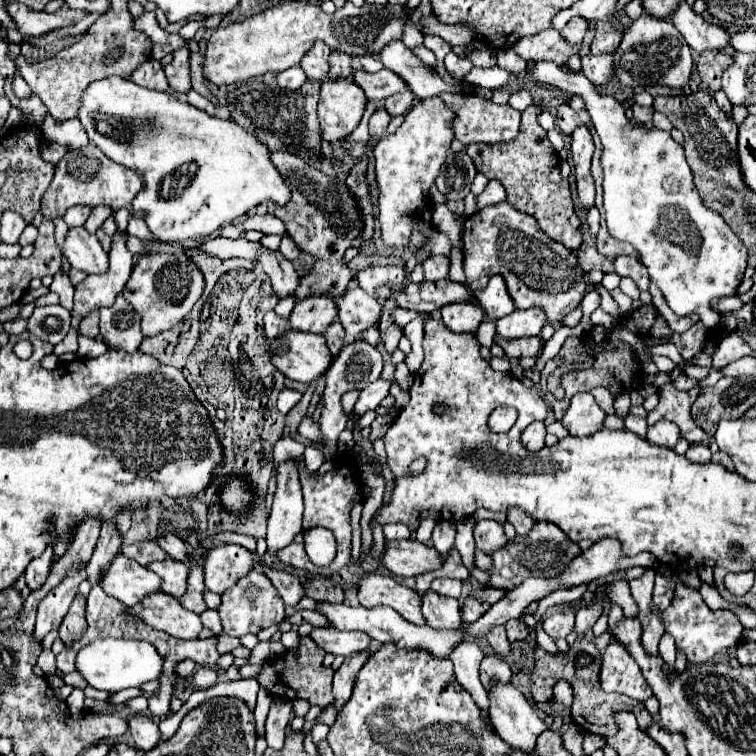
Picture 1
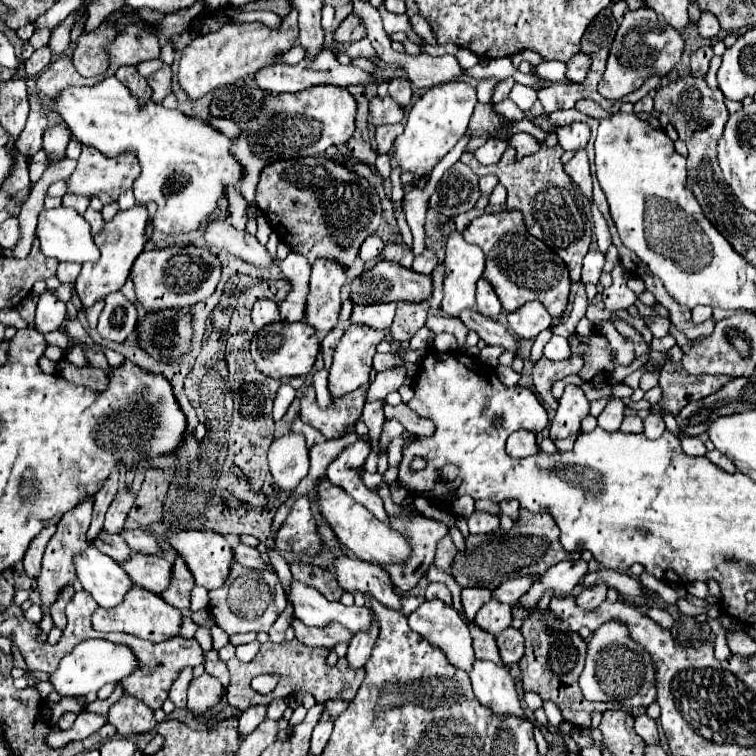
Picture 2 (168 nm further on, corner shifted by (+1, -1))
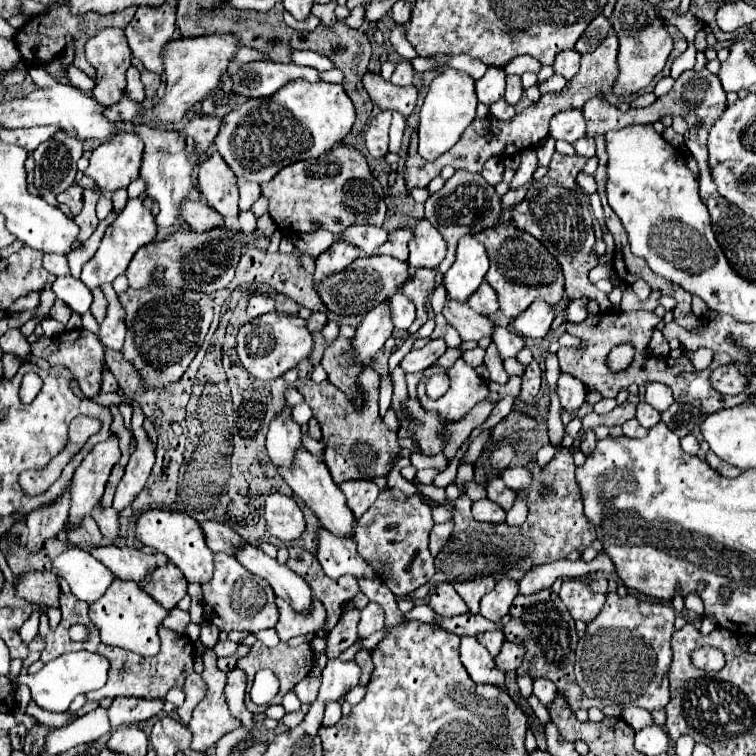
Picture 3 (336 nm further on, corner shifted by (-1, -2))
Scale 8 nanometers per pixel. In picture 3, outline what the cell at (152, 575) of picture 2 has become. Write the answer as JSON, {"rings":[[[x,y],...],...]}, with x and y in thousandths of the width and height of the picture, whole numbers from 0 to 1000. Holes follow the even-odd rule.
{"rings":[[[124,722],[116,728],[124,738],[130,738],[151,762],[161,767],[185,770],[201,751],[206,751],[206,741],[198,730],[190,730],[188,725],[169,725],[169,722]]]}

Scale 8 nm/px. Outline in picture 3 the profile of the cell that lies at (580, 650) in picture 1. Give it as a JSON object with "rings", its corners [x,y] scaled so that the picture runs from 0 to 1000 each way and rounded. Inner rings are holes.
{"rings":[[[712,780],[701,788],[685,786],[675,804],[675,815],[677,820],[664,831],[667,847],[690,852],[696,857],[685,892],[701,892],[704,897],[717,894],[730,899],[738,907],[738,913],[746,915],[757,939],[778,939],[783,934],[796,934],[791,926],[772,921],[770,910],[759,899],[759,860],[765,852],[765,841],[751,804],[743,799],[741,788],[733,780]]]}

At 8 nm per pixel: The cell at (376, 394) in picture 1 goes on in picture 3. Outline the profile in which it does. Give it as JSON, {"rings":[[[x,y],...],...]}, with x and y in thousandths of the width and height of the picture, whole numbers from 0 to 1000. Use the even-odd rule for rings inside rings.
{"rings":[[[569,450],[558,463],[540,466],[537,474],[529,479],[529,484],[537,492],[558,492],[561,487],[571,484],[587,466],[590,466],[590,452],[587,450]]]}

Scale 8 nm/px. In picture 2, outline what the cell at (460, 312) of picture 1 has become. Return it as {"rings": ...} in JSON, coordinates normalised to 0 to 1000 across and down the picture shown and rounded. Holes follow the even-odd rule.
{"rings":[[[595,306],[590,316],[590,369],[585,411],[593,419],[608,419],[614,409],[627,409],[630,372],[640,358],[640,335],[635,327],[614,319],[608,306]]]}

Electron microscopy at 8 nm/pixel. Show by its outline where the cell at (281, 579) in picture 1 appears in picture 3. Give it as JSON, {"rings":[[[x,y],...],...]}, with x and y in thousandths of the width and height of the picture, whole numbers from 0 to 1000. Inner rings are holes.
{"rings":[[[272,688],[265,693],[272,720],[280,730],[302,730],[307,733],[307,725],[312,725],[312,720],[325,720],[325,714],[320,714],[304,696],[286,690],[286,688]]]}

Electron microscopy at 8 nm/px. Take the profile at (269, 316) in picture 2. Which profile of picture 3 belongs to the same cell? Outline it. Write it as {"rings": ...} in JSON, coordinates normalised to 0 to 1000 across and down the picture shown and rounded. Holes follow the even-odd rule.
{"rings":[[[331,392],[328,405],[325,405],[325,415],[331,423],[360,410],[362,410],[362,397],[357,392]]]}

